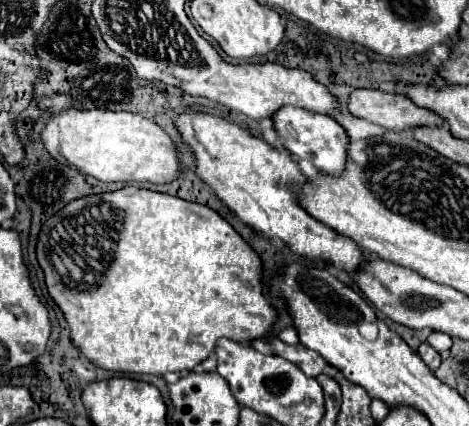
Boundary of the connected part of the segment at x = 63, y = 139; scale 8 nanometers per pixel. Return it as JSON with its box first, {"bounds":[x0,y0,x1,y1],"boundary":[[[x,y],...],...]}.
{"bounds":[40,107,182,183],"boundary":[[[70,107],[50,117],[40,139],[56,161],[84,175],[92,175],[98,181],[168,183],[182,173],[176,147],[164,129],[136,113]]]}

